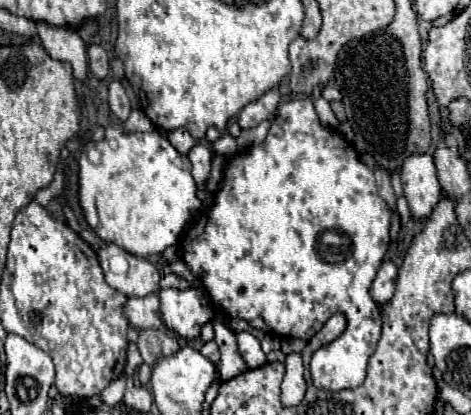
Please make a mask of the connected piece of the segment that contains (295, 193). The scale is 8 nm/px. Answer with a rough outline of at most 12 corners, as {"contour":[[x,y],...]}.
{"contour":[[282,104],[230,160],[182,262],[228,316],[312,338],[356,388],[390,212],[374,172]]}

